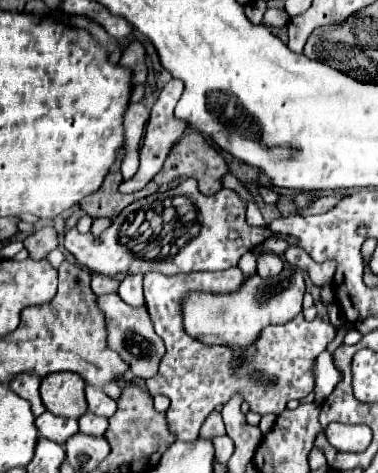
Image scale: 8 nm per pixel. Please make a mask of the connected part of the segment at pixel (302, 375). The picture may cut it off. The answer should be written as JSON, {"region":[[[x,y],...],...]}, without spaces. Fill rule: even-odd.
{"region":[[[239,267],[225,271],[179,273],[177,277],[165,277],[157,271],[143,275],[145,305],[155,325],[155,333],[165,341],[167,347],[167,355],[159,365],[159,373],[147,379],[145,385],[151,395],[165,395],[171,399],[171,405],[167,409],[167,421],[171,433],[175,433],[179,441],[197,439],[207,415],[217,405],[227,403],[233,393],[241,393],[245,401],[249,401],[251,411],[255,413],[281,413],[289,399],[305,399],[313,391],[313,357],[325,351],[325,347],[335,339],[335,327],[329,321],[317,317],[309,323],[299,313],[295,319],[281,327],[265,327],[257,345],[249,349],[249,367],[233,371],[229,365],[231,349],[203,345],[181,329],[179,301],[187,291],[231,293],[241,285],[241,281],[243,273]]]}

